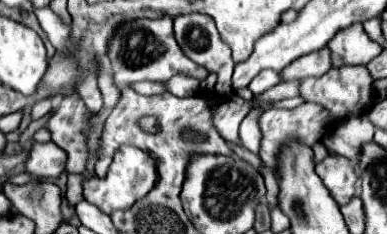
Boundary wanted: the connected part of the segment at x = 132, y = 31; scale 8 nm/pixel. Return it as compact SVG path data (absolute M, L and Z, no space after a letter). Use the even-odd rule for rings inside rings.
M165 16L165 18L137 18L133 22L125 22L119 24L113 32L113 36L109 38L107 44L107 58L111 60L111 68L113 68L113 82L117 86L127 86L139 80L155 80L155 82L167 82L177 74L183 76L193 76L197 80L205 80L207 78L207 70L203 66L197 66L195 62L191 62L181 48L177 46L175 38L173 38L173 18Z

